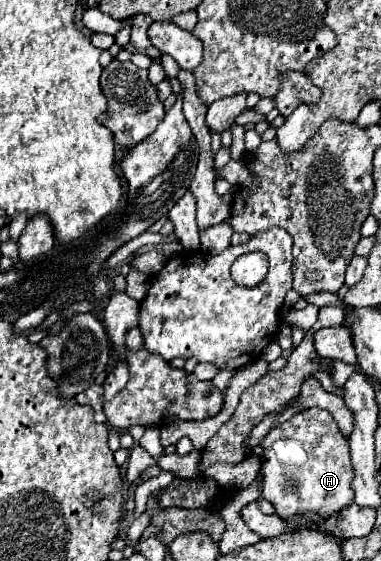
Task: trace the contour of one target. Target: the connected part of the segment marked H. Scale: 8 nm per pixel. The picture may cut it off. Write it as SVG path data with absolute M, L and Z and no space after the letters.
M307 408L291 420L275 426L261 442L261 498L275 506L279 518L291 516L321 516L329 518L333 512L353 502L351 482L355 478L349 440L341 434L337 422L327 410Z

